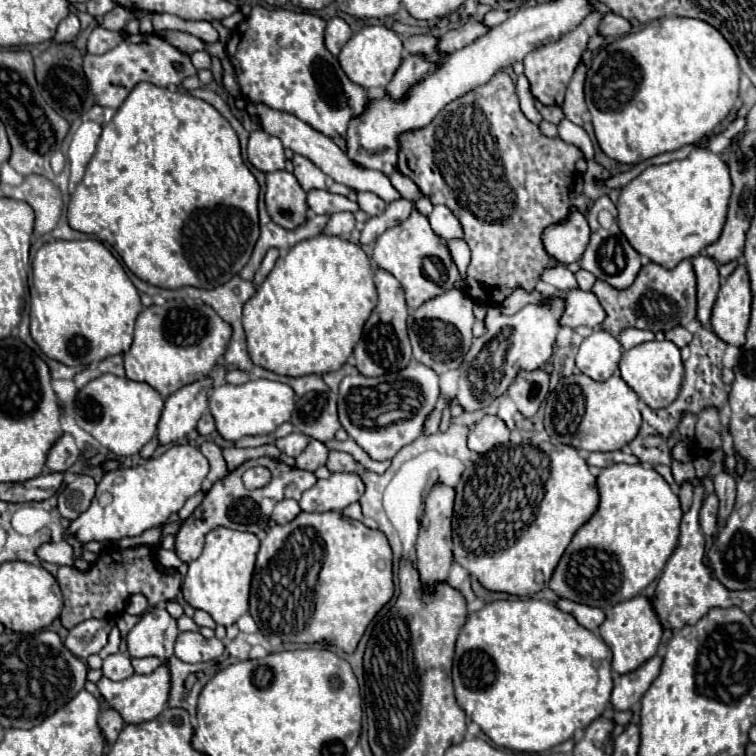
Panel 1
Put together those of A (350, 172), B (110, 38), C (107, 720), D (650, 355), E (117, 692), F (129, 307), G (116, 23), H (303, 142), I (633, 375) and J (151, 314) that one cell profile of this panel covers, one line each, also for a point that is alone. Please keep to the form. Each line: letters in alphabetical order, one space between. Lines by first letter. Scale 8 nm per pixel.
A H
B
C
D I
E
F
G
J

